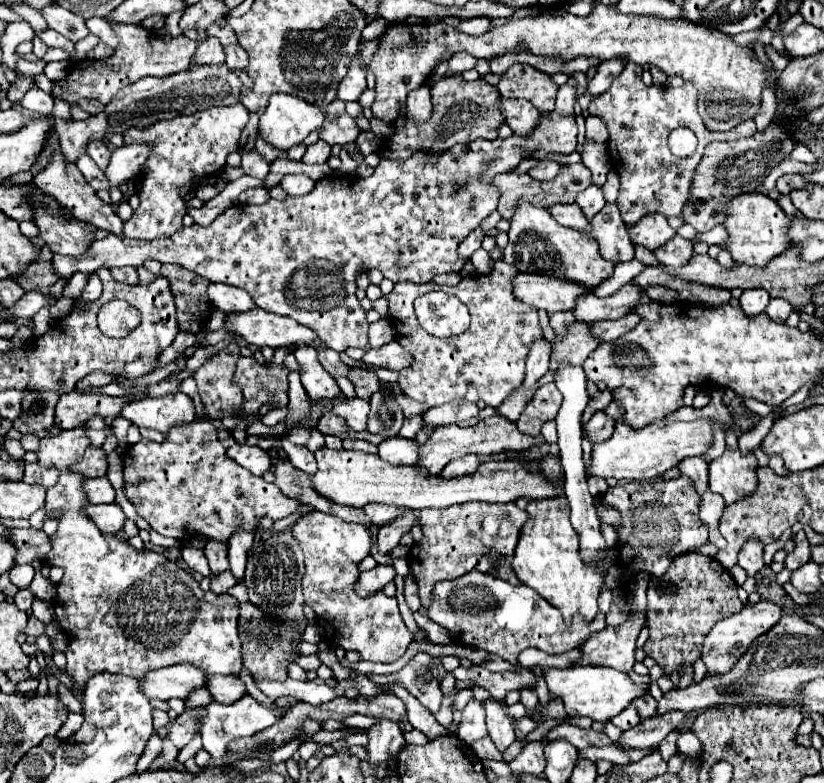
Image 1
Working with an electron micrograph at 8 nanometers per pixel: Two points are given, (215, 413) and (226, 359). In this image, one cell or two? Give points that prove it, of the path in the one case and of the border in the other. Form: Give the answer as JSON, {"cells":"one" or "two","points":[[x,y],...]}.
{"cells":"one","points":[[221,412]]}

